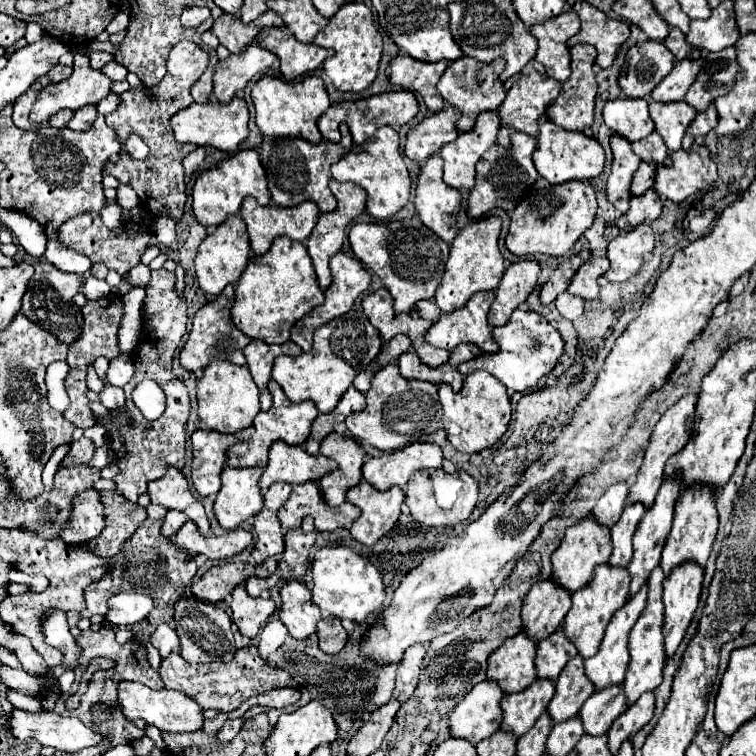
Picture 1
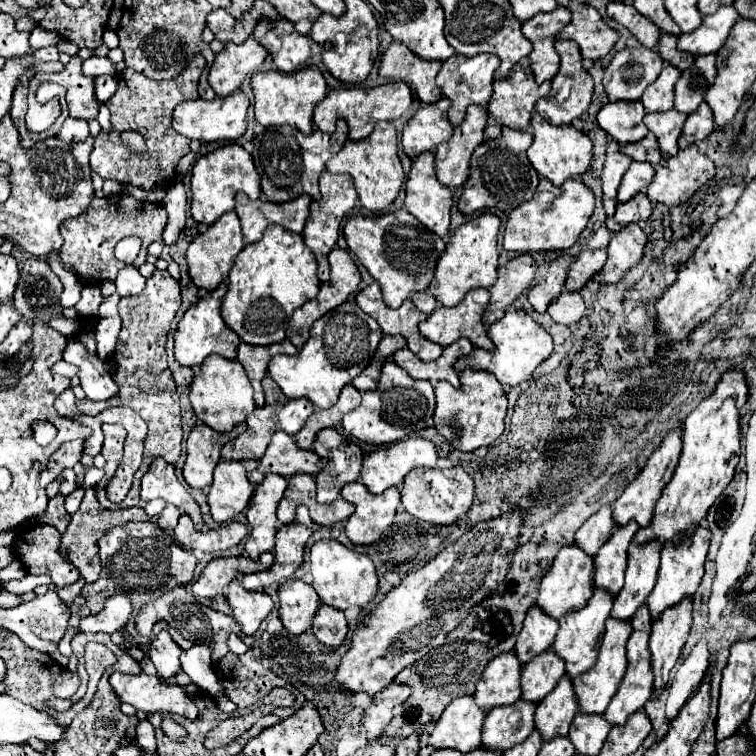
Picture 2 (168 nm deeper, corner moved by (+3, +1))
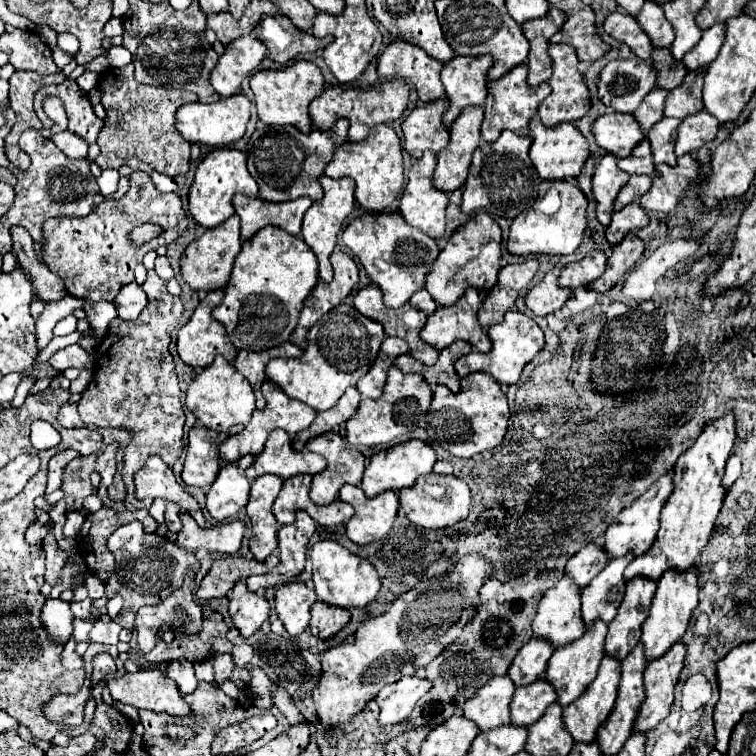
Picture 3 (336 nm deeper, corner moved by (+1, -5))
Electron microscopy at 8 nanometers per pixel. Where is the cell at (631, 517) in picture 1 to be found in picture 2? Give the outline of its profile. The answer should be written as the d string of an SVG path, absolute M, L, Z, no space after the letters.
M635 521L623 529L615 529L611 539L603 545L603 549L599 549L597 557L593 559L593 589L603 589L613 595L619 593L627 567L627 547L637 529L639 525L635 525Z

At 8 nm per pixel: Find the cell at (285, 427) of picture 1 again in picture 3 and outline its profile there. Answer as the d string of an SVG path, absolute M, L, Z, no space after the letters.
M269 379L263 383L263 397L267 399L265 409L255 409L255 411L253 411L253 419L249 421L249 425L247 425L241 433L229 437L229 439L219 447L221 459L233 461L233 459L241 459L243 455L257 455L257 453L261 453L261 447L265 445L265 439L269 437L271 431L283 429L283 431L287 431L289 435L297 435L297 431L303 431L305 427L309 427L309 423L313 423L313 419L315 419L315 415L317 415L309 405L305 405L305 403L301 403L301 401L297 401L297 399L289 399L289 397L287 397L275 383L271 383Z

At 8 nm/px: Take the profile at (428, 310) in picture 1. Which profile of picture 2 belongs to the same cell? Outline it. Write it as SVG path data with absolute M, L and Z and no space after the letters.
M423 291L423 293L415 293L415 295L411 297L411 301L413 301L415 307L417 307L419 311L423 311L425 315L431 315L431 313L435 311L435 307L437 307L435 297L433 297L431 293L427 293L427 291Z

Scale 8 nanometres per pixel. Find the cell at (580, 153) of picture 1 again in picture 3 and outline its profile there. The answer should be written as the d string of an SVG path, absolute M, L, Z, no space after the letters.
M535 115L529 123L533 145L529 149L529 157L545 181L565 181L565 179L577 179L587 157L589 157L589 145L587 139L581 135L581 131L571 123L561 123L555 129L549 129L541 123L541 119Z

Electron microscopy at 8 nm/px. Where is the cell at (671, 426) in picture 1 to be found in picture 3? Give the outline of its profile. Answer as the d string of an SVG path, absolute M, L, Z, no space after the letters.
M669 469L641 497L637 497L633 501L633 505L625 507L613 519L613 523L605 531L605 545L603 545L605 551L609 553L609 557L621 557L627 551L633 551L635 555L641 555L643 551L647 551L651 547L651 543L655 541L655 535L659 531L659 515L661 515L661 509L663 509L665 499L671 495L671 489L673 489L673 475L675 475L675 469Z

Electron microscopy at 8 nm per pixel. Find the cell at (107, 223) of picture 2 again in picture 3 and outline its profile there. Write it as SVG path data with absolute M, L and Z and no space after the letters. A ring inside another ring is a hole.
M133 173L131 175L131 189L129 193L119 199L119 201L113 201L113 199L105 199L103 203L99 203L95 207L95 211L85 217L85 219L75 219L75 217L53 217L53 219L47 219L45 225L43 225L43 261L45 265L63 279L67 291L73 295L73 297L79 297L79 299L89 299L89 301L113 301L119 293L119 289L131 281L135 281L135 275L133 275L133 269L135 265L141 263L143 255L149 253L149 251L155 251L157 247L161 245L169 245L173 243L187 227L187 215L183 211L183 205L181 205L181 199L179 195L175 193L159 193L151 179L145 175L145 173ZM141 223L155 223L161 227L161 233L153 239L153 241L147 241L143 245L137 245L129 239L133 227L141 225Z

